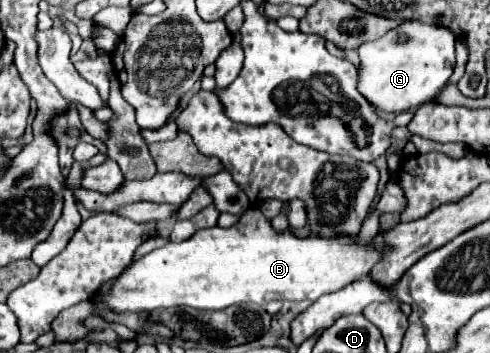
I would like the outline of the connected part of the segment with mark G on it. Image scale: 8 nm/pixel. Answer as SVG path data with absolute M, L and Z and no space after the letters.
M415 20L401 24L379 40L361 44L357 50L363 64L359 70L359 92L383 112L417 110L421 104L431 102L451 78L455 68L455 40L457 36L449 28Z

